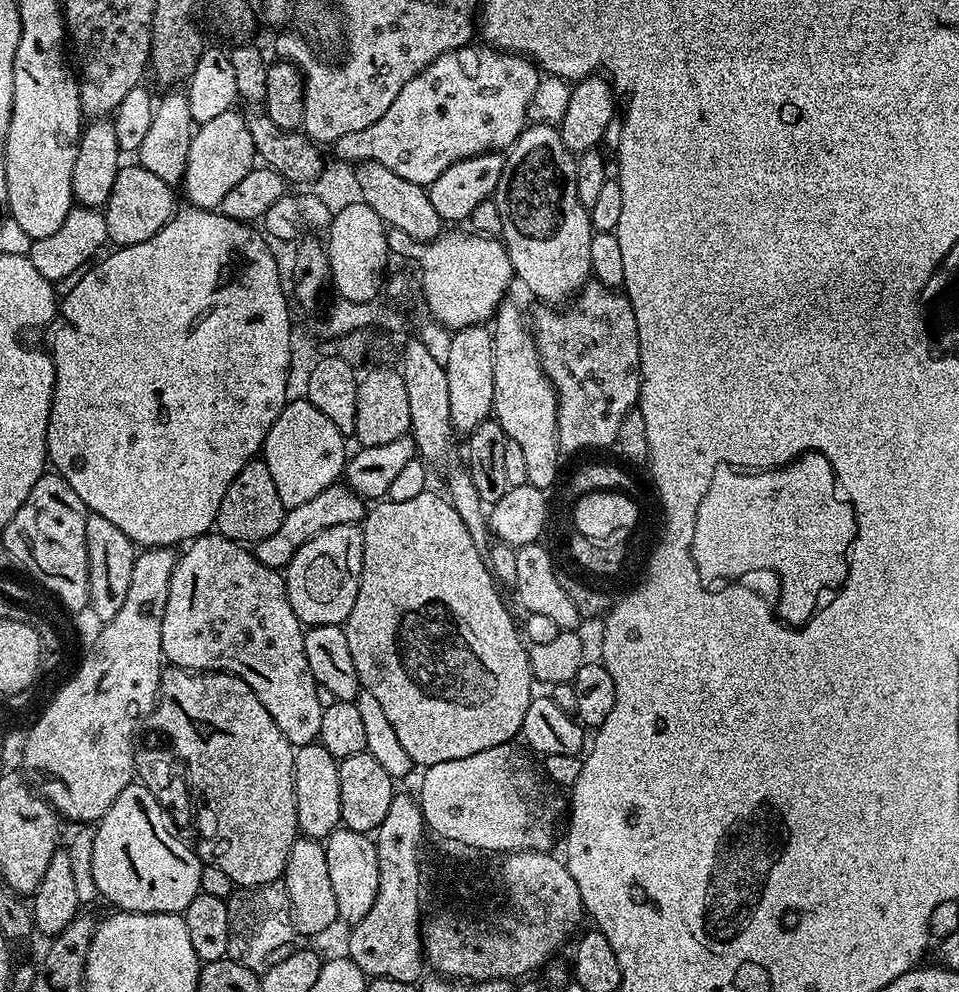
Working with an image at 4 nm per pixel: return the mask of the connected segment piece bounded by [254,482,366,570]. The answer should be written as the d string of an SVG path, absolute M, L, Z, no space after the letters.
M337 482L322 490L310 502L302 502L302 506L294 506L285 511L282 518L282 526L270 534L270 538L262 538L254 546L256 557L263 564L277 570L287 569L292 555L298 551L301 546L310 538L314 538L322 530L342 526L343 524L359 525L366 515L365 501L358 493L352 491L347 483Z

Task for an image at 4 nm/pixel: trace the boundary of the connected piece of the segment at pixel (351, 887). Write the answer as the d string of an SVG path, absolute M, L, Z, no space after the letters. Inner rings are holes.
M337 826L323 845L334 898L338 901L338 917L341 921L345 920L345 925L357 924L366 918L370 906L374 906L374 898L378 898L378 850L375 839L369 833Z

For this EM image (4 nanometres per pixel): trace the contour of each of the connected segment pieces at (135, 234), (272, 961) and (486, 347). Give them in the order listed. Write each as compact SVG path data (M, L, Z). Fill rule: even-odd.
M139 163L121 167L114 178L114 186L110 190L108 203L103 205L102 213L108 231L107 239L113 245L137 244L146 242L146 238L154 238L158 230L172 218L174 203L172 204L173 185L162 182L158 174L150 174L150 170L140 167Z
M283 879L253 888L237 887L228 897L228 954L227 959L246 966L251 972L262 974L270 966L278 966L282 958L298 951L298 933L290 910L290 894Z
M474 324L451 333L450 358L444 366L450 390L450 418L457 433L467 434L489 419L494 402L494 358L492 333L484 324Z

